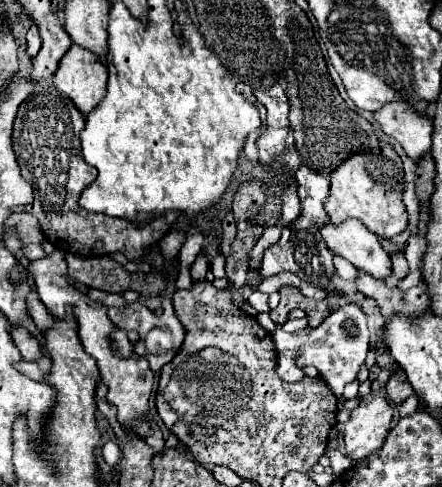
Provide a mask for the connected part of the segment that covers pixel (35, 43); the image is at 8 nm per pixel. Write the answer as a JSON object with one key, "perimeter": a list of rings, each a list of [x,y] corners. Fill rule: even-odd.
{"perimeter":[[[31,25],[31,29],[27,31],[27,53],[31,57],[35,57],[35,53],[41,49],[41,37],[39,37],[39,27]]]}

